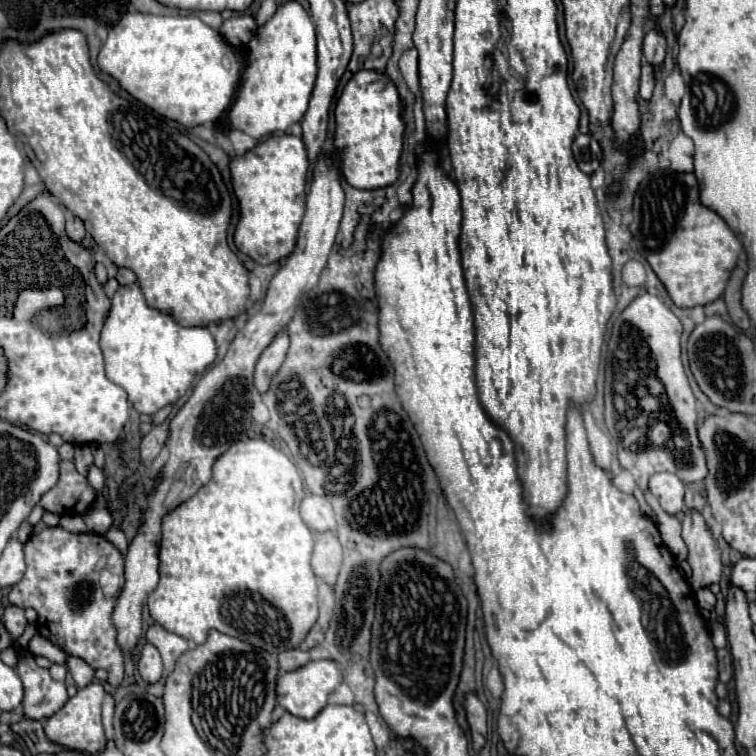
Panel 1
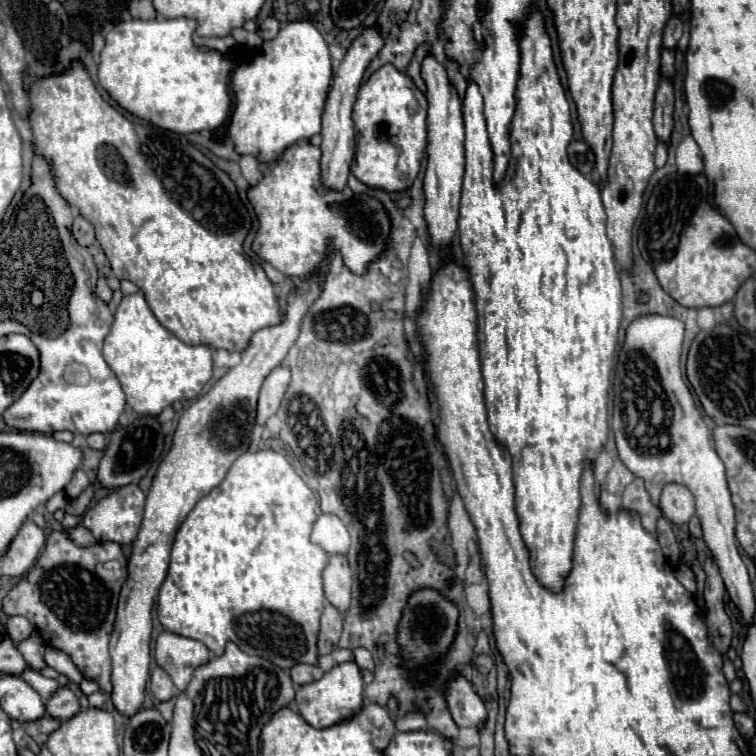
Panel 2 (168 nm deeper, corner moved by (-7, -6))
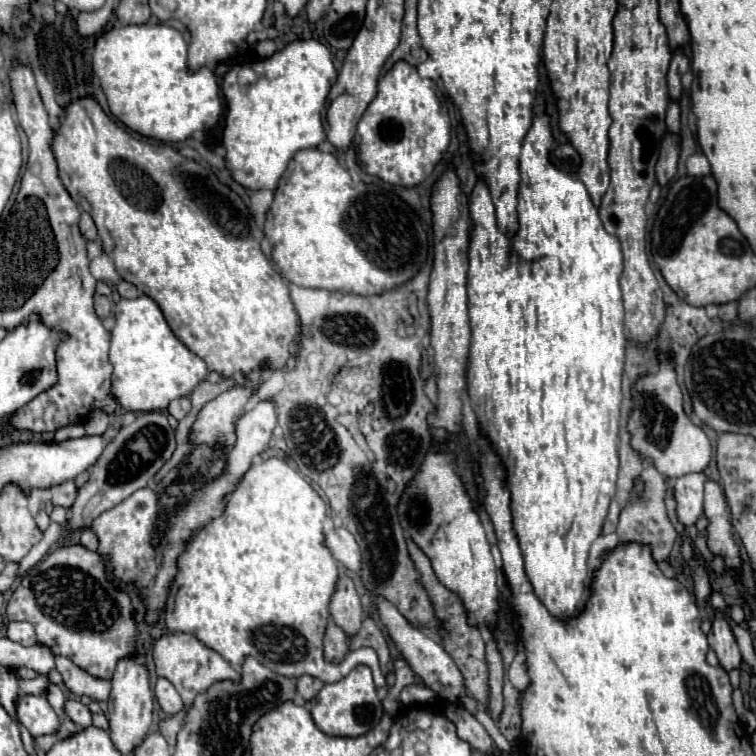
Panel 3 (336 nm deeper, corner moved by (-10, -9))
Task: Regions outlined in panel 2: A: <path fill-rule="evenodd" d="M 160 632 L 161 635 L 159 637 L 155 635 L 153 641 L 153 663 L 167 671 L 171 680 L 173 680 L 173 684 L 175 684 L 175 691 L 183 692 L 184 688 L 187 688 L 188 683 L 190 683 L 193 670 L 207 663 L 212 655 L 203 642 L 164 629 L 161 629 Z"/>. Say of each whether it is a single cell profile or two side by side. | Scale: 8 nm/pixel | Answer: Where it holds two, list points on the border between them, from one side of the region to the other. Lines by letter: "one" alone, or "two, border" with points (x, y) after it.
A: one

